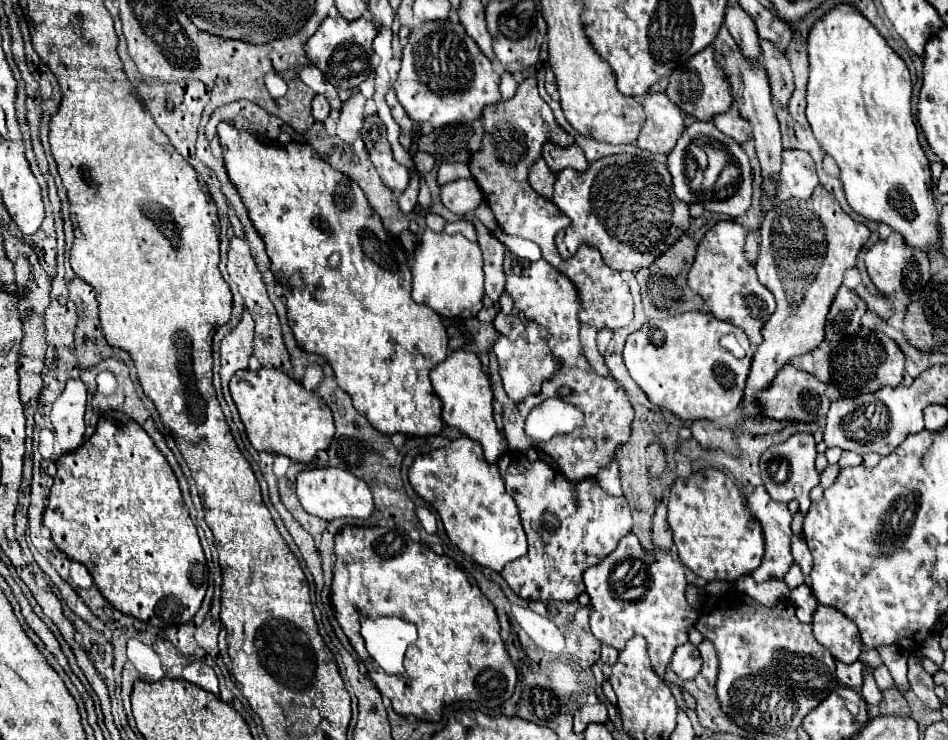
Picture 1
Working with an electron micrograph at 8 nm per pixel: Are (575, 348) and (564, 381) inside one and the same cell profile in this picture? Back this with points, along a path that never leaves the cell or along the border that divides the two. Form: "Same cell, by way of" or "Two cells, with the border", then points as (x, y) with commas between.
Same cell, by way of (567, 365)

